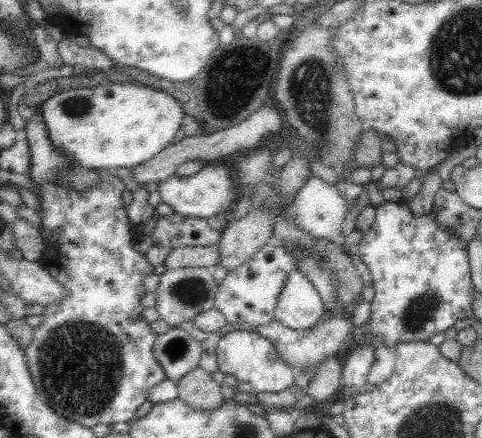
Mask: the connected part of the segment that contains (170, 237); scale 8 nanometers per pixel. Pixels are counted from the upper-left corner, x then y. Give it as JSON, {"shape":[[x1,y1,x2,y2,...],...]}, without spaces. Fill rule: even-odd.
{"shape":[[173,212,157,218,152,233,153,244,176,247,212,246,221,238,221,230,214,229,206,218,187,217]]}

